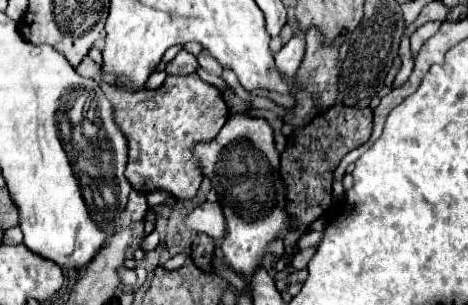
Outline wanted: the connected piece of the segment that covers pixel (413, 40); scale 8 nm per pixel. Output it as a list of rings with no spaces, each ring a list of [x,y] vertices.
[[[440,21],[428,22],[410,36],[410,48],[413,58],[418,54],[423,43],[438,31],[441,23]]]

